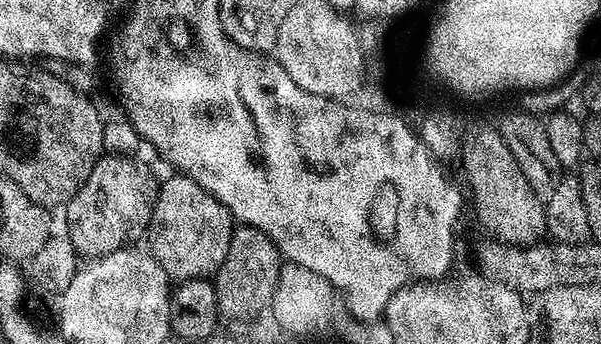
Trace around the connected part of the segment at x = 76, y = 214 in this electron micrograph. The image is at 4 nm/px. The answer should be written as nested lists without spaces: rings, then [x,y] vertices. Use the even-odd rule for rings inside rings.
[[[104,154],[99,157],[97,178],[85,178],[83,185],[65,205],[65,235],[72,243],[76,257],[90,262],[142,241],[157,202],[160,181],[151,168],[131,154]],[[99,176],[99,180],[98,180]],[[139,240],[139,241],[135,241]]]

